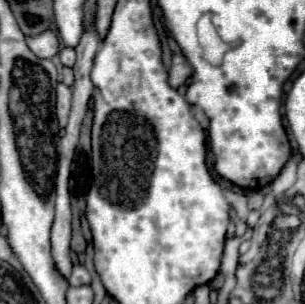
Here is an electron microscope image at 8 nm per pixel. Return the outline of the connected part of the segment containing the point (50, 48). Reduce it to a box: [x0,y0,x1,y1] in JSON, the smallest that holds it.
[25,30,61,58]

